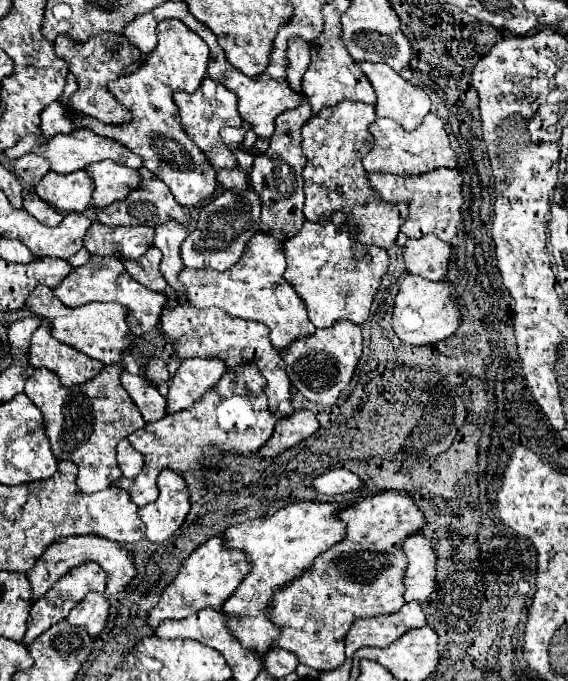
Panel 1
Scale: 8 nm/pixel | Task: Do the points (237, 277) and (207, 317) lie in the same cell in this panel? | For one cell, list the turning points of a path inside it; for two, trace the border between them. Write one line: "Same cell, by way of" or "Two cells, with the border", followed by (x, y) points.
Two cells, with the border (189, 303), (198, 308), (223, 308), (230, 316), (235, 316), (242, 320), (263, 322), (270, 329), (269, 337), (272, 346), (280, 354)

